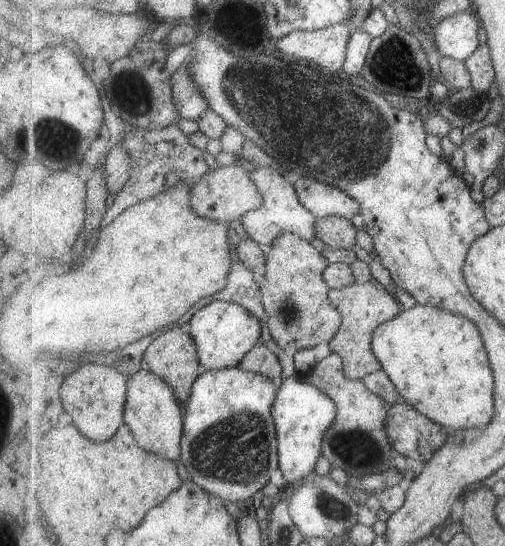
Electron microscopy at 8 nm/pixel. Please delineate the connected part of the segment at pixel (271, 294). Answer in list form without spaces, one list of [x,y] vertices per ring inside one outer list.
[[[283,233],[266,249],[266,284],[261,286],[262,301],[269,315],[269,328],[280,348],[290,355],[301,349],[330,342],[339,332],[342,314],[330,299],[330,286],[324,274],[330,260],[313,248],[307,239],[293,233]]]

